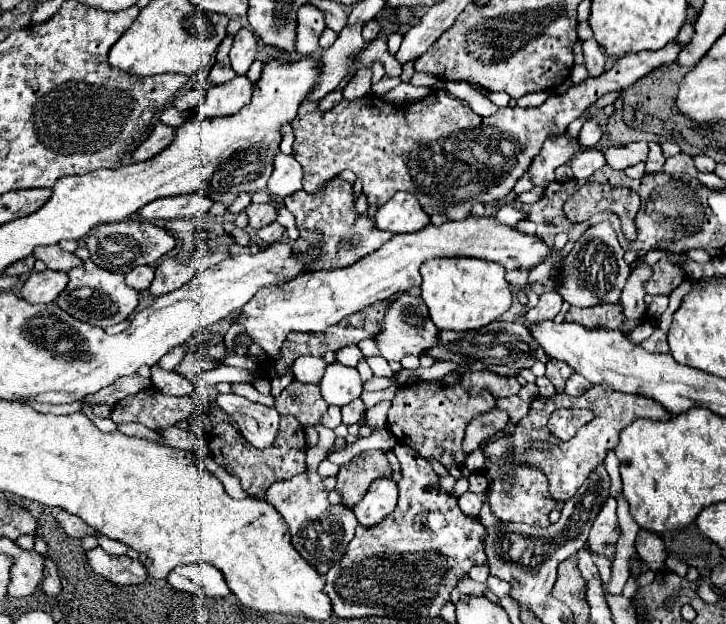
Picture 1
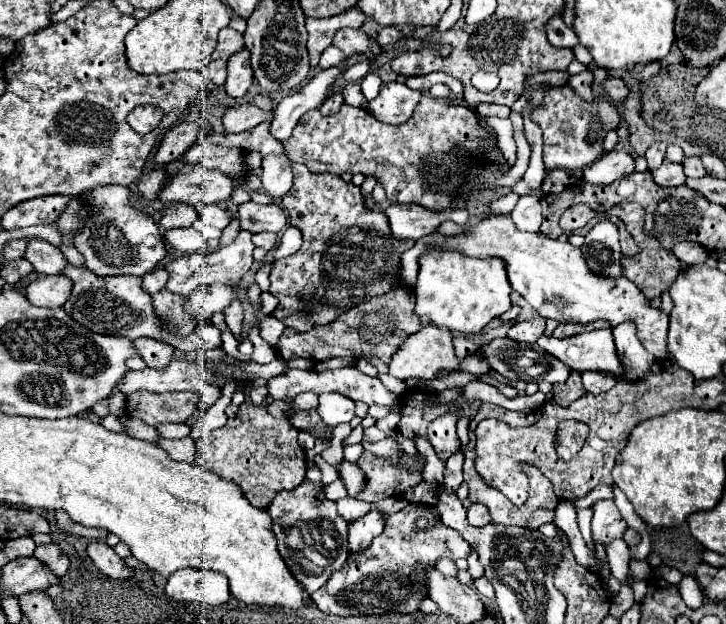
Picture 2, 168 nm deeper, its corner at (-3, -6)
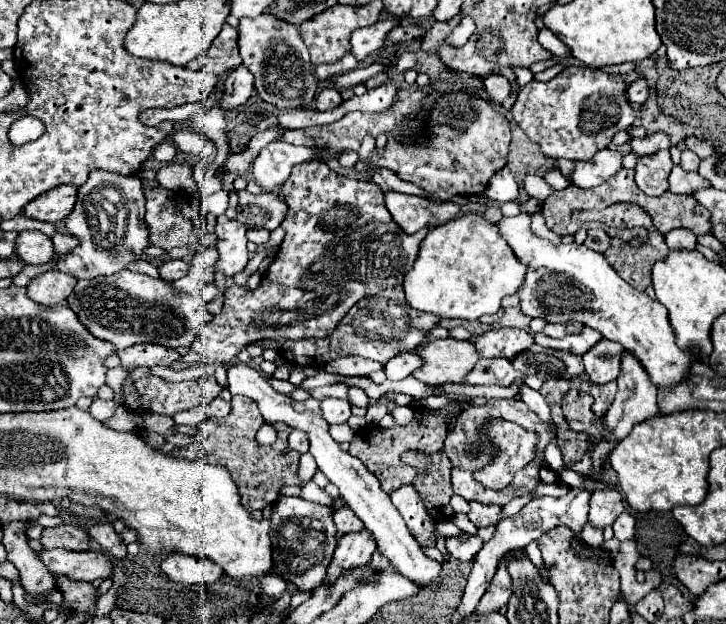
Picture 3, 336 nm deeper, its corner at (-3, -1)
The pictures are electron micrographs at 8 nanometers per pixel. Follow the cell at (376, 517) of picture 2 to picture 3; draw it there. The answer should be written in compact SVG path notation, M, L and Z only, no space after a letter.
M370 531L360 533L348 533L340 539L334 557L326 569L324 583L336 583L336 579L356 567L364 567L370 563L372 553L376 551L374 539L370 537Z

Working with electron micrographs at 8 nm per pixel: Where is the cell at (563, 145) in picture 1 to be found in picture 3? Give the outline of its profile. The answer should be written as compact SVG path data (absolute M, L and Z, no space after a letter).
M566 67L548 83L530 81L520 87L512 117L530 141L540 145L544 155L588 161L594 153L606 149L618 131L632 127L636 111L630 107L626 91L636 79L640 79L636 71L616 75L602 69Z

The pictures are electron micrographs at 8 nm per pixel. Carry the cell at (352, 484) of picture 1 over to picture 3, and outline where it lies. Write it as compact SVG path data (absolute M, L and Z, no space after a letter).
M450 401L448 405L444 405L440 409L434 409L434 411L424 409L424 407L414 407L414 419L408 425L394 423L388 429L366 425L362 431L356 431L354 439L350 441L348 453L352 457L360 459L366 465L366 469L370 469L370 473L378 477L380 487L386 493L392 493L392 491L396 491L402 485L410 485L412 483L412 477L416 477L416 469L404 465L400 461L400 455L404 451L408 451L408 449L420 449L420 451L424 451L428 455L440 451L442 449L442 443L446 439L446 433L448 433L450 417L452 415L458 415L460 411L462 411L462 407L458 403L454 403L454 401Z

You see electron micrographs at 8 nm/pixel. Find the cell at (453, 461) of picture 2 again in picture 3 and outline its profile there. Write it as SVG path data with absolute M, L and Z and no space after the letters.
M406 451L402 453L402 461L412 465L418 475L412 481L412 487L418 491L428 515L434 521L444 521L454 515L450 507L450 497L454 495L450 483L450 461L438 451L426 455L422 451Z

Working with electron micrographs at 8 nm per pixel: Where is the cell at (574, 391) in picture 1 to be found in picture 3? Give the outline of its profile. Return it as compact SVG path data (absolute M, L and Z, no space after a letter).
M600 339L590 351L584 353L586 373L594 383L614 381L620 373L622 361L622 345L610 339Z

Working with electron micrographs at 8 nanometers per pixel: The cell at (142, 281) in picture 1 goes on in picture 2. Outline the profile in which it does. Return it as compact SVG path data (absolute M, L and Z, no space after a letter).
M156 268L156 270L152 270L150 274L142 276L142 290L148 292L148 294L154 294L154 292L158 292L158 290L164 288L166 280L168 280L166 270L164 270L164 268Z

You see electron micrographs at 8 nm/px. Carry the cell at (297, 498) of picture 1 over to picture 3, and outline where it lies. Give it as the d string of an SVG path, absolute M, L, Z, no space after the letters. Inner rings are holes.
M282 497L272 511L272 527L270 527L270 539L272 539L272 561L274 571L298 591L312 591L324 583L326 565L330 563L330 557L336 549L336 527L332 521L332 509L322 507L318 503L304 501L300 497ZM316 533L316 541L310 541L310 537Z

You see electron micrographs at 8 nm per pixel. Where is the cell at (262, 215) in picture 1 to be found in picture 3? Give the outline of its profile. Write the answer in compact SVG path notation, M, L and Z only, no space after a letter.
M240 191L238 203L238 221L250 229L276 229L288 213L288 205L276 193L252 195Z

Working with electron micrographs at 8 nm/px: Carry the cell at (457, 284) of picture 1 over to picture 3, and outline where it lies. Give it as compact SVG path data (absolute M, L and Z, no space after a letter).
M470 213L428 231L420 243L418 259L410 273L406 271L402 285L412 309L442 319L476 321L480 315L496 313L506 295L518 293L526 269L528 267L514 255L500 229L482 215Z

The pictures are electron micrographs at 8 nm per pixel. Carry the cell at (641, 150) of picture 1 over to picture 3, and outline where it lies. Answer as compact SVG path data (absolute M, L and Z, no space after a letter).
M604 149L602 153L596 153L590 161L576 161L570 181L580 189L598 187L608 177L612 177L616 171L622 169L620 163L622 163L622 155L618 151Z

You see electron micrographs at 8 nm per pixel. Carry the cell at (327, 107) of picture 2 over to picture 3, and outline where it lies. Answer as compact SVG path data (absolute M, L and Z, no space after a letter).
M326 87L316 95L316 109L318 111L326 111L326 109L332 109L332 107L338 107L340 103L342 103L340 91L334 89L334 87Z

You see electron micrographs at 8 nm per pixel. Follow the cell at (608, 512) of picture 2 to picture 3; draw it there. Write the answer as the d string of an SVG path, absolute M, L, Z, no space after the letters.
M598 489L590 497L590 513L588 519L594 527L604 529L614 523L618 513L624 511L622 497L616 489Z

